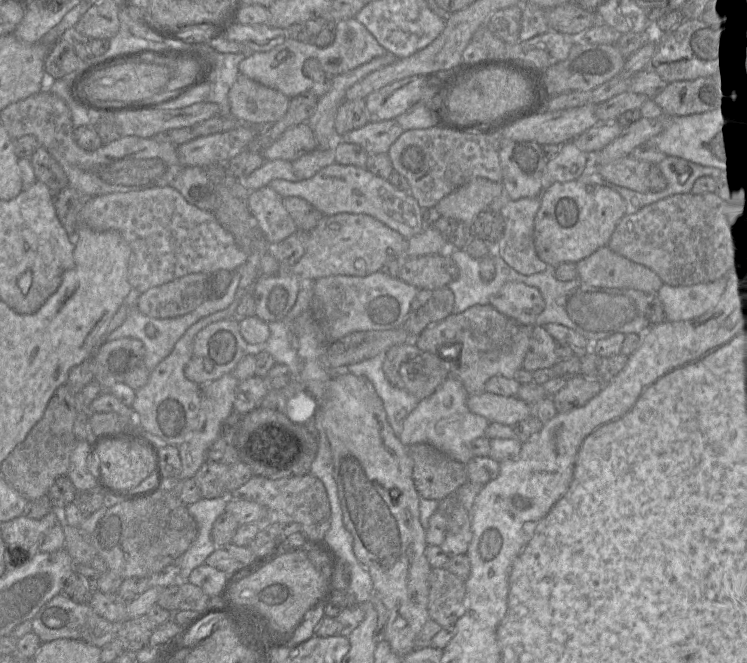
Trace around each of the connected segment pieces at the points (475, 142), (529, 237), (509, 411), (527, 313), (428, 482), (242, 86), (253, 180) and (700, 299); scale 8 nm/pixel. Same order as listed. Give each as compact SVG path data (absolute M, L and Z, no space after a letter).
M433 127L404 131L390 146L387 155L393 171L402 175L410 186L410 194L421 208L435 207L452 191L476 178L502 182L499 160L499 136L462 133Z
M522 198L508 201L499 212L504 220L504 232L502 238L494 247L495 253L512 269L522 275L533 275L550 269L538 257L534 246L535 217L539 207L540 198Z
M489 392L469 395L467 407L490 423L498 422L511 427L533 415L533 407L517 396L501 396Z
M508 282L490 298L489 305L516 322L534 326L545 301L537 288Z
M429 444L407 446L413 460L413 482L421 498L441 501L468 481L465 465Z
M239 74L228 92L231 116L239 124L266 127L286 113L289 98L281 92Z
M265 160L258 169L242 179L242 184L247 190L253 191L268 186L274 179L299 181L294 173L292 161Z
M720 278L690 286L663 284L657 292L666 320L685 321L699 317L717 306L731 279Z

